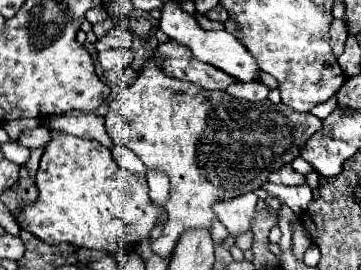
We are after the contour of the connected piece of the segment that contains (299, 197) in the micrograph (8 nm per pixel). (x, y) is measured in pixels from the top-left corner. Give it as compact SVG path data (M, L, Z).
M264 183L264 187L272 197L276 197L280 203L288 205L296 215L302 215L312 201L312 189L308 185L300 187L288 187L288 185L276 185L276 183Z

